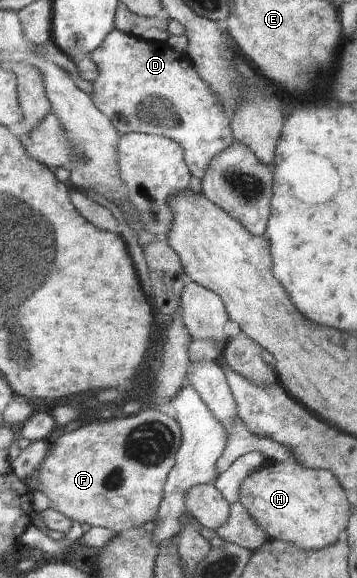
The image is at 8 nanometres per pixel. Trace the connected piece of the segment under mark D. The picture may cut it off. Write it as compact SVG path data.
M113 28L89 57L98 67L90 98L121 136L141 132L175 140L183 148L191 175L200 179L211 159L234 142L230 119L186 52Z

